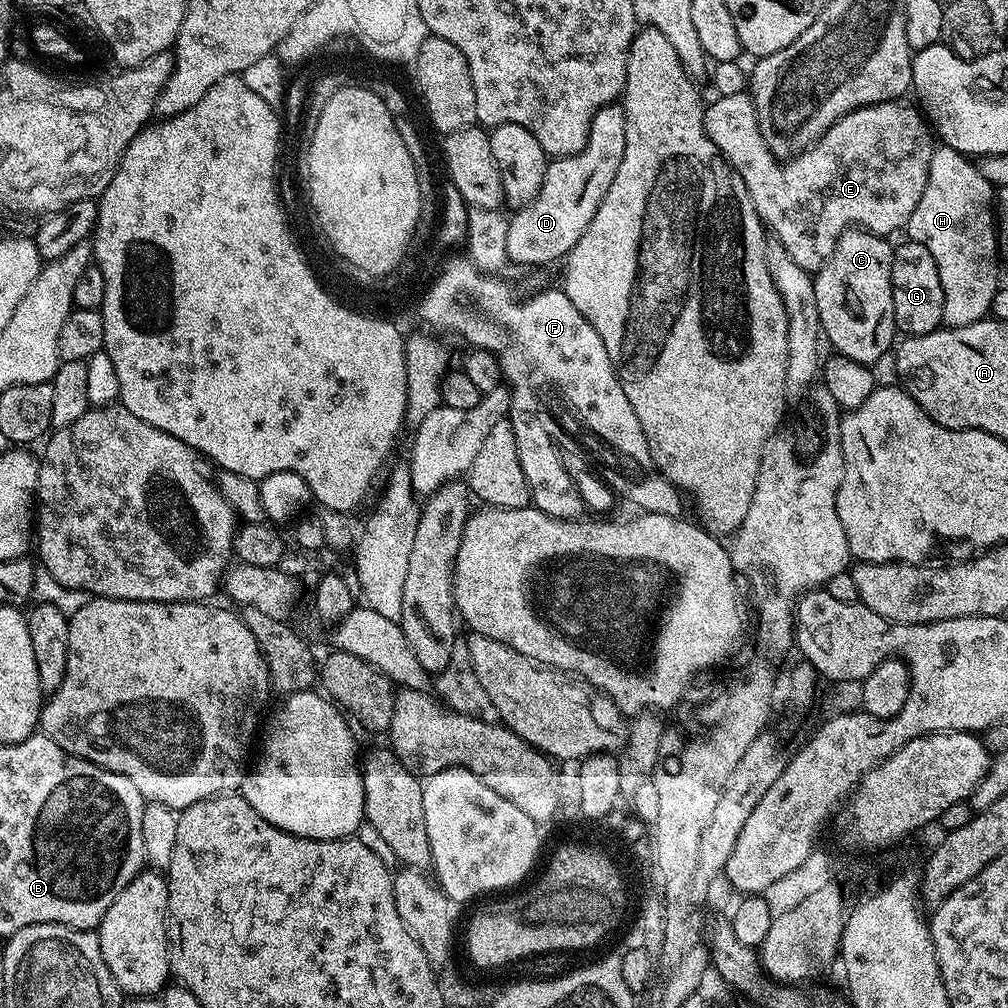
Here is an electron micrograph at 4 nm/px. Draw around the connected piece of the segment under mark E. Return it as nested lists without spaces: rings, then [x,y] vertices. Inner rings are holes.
[[[747,91],[716,96],[713,101],[704,110],[704,129],[710,142],[714,142],[721,156],[740,175],[742,182],[746,182],[760,223],[785,248],[786,254],[809,274],[816,273],[826,258],[830,258],[836,239],[847,228],[865,228],[875,236],[887,237],[888,232],[896,232],[899,228],[901,231],[910,214],[914,214],[914,206],[918,206],[918,198],[922,198],[926,188],[934,147],[933,133],[915,107],[907,108],[904,102],[889,102],[855,108],[834,122],[834,126],[830,126],[812,147],[804,149],[799,156],[783,160],[766,146],[758,126],[756,108]]]

